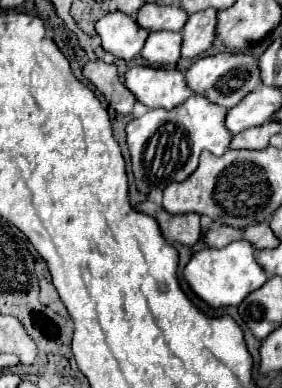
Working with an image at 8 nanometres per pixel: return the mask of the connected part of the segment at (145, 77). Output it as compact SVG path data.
M134 66L126 72L124 84L138 102L150 108L170 110L194 94L192 88L188 88L182 70L164 66Z

